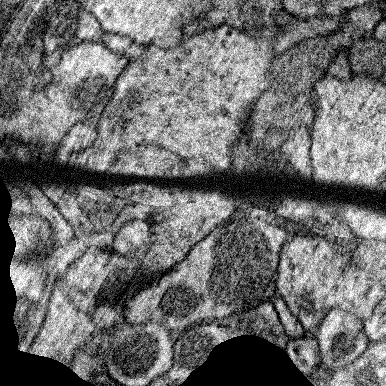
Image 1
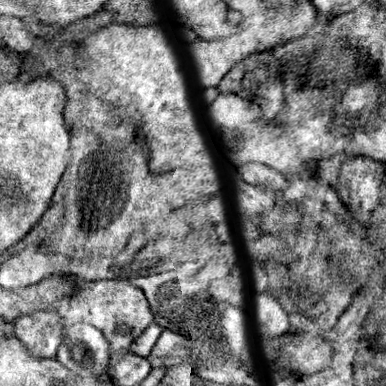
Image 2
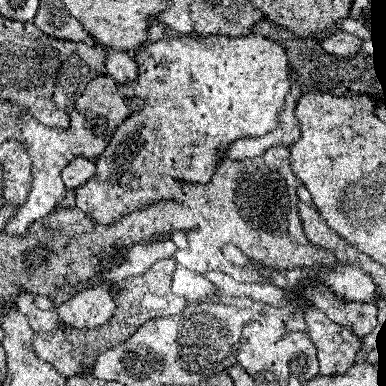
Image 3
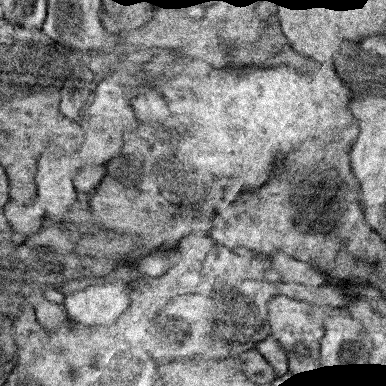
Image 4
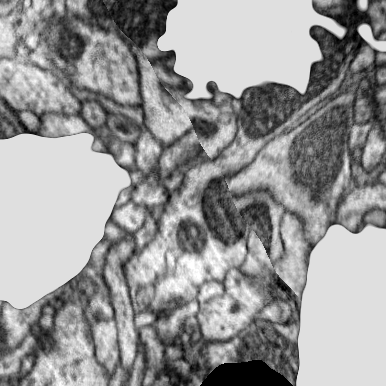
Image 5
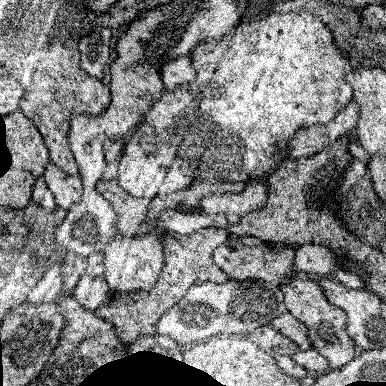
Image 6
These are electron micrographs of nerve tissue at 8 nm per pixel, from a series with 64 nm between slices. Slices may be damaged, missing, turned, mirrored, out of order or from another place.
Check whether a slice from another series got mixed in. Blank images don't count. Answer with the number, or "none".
5

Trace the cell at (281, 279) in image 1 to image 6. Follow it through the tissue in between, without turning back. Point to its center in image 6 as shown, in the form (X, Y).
(306, 299)

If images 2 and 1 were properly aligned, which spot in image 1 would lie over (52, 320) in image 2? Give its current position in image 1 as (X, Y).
(373, 298)

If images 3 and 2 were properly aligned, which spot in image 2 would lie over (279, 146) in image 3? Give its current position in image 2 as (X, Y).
(83, 135)

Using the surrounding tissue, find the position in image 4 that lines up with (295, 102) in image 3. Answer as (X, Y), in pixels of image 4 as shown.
(349, 99)

